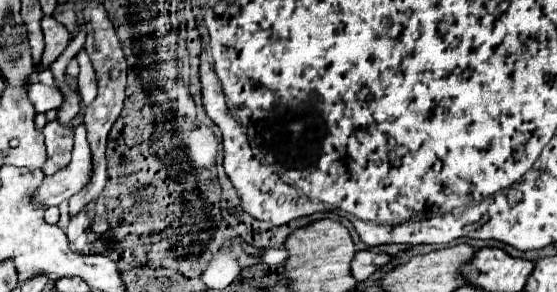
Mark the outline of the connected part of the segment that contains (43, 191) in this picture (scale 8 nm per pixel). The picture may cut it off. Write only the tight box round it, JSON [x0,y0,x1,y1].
[32,125,90,207]

